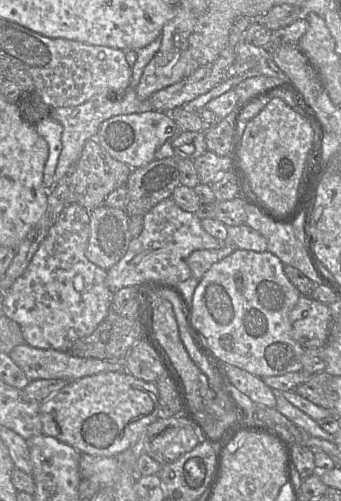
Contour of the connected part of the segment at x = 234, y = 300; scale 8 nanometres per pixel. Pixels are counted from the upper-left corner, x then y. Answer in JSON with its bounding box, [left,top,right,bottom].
[191,249,304,379]

